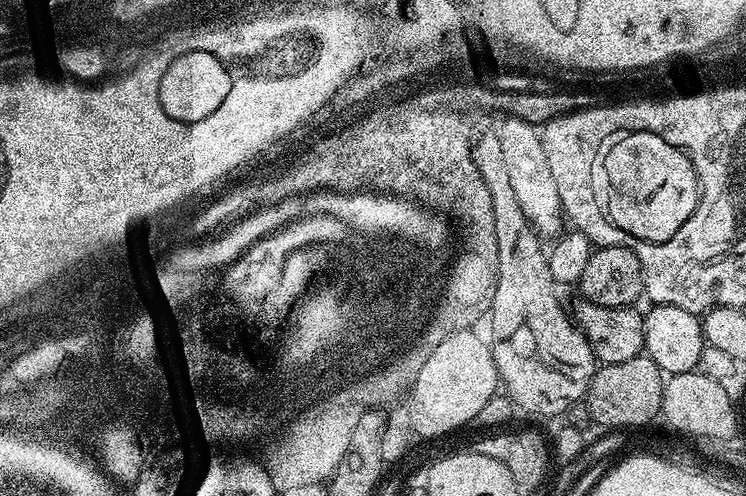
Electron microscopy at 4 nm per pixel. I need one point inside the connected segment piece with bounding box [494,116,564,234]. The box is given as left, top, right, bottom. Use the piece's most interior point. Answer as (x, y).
(529, 172)

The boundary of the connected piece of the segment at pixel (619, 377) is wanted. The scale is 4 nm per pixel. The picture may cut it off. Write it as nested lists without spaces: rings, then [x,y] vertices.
[[[647,354],[597,367],[586,397],[593,421],[597,425],[600,423],[604,430],[634,430],[642,422],[647,422],[648,416],[662,402],[665,379],[665,373]]]

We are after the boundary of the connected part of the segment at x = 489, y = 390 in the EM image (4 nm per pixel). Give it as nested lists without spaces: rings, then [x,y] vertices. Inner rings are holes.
[[[476,330],[451,334],[443,339],[419,371],[417,380],[406,399],[412,412],[412,424],[420,432],[433,432],[443,438],[447,432],[456,432],[463,424],[472,424],[479,411],[501,387],[500,375],[494,366],[489,341]],[[497,388],[497,391],[496,391]]]

